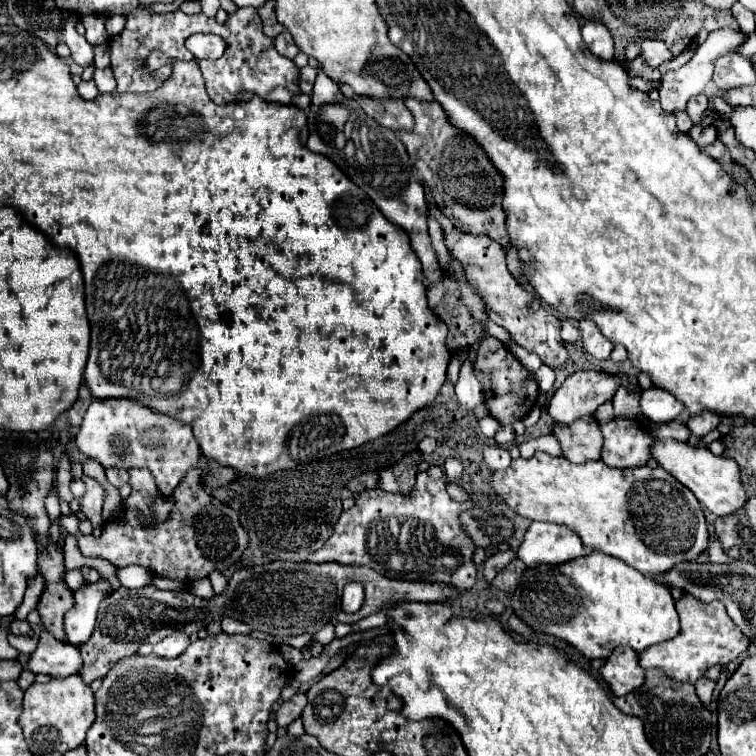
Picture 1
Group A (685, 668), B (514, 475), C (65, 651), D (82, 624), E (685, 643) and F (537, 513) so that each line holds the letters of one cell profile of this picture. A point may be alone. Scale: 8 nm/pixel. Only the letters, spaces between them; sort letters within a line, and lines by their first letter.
A E
B F
C
D

